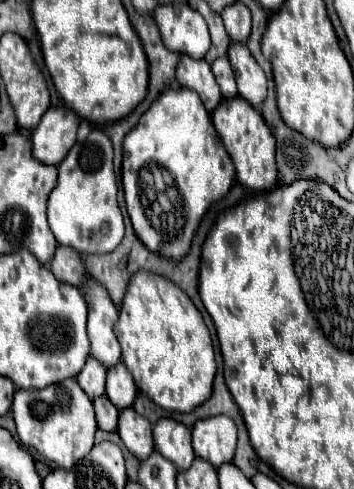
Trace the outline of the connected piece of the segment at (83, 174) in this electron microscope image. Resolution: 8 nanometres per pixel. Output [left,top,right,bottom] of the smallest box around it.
[49,130,123,256]

